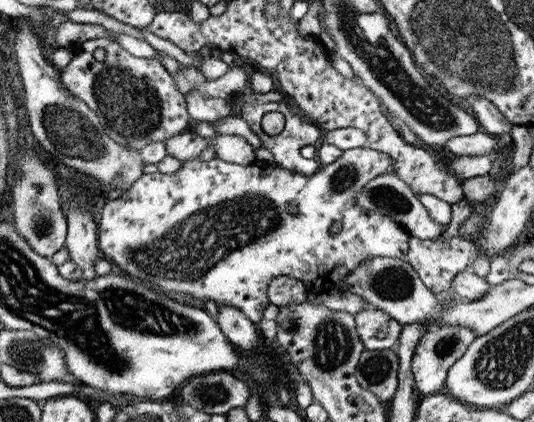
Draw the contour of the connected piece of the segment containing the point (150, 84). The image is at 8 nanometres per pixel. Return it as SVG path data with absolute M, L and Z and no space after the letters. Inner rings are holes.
M89 39L83 43L71 43L67 45L73 57L61 70L60 77L66 91L83 101L87 107L97 115L98 124L102 133L107 135L117 145L128 148L130 151L139 152L145 145L156 142L167 142L167 139L180 135L188 130L188 114L185 109L184 96L175 89L175 83L169 72L155 59L143 59L133 57L125 51L117 42L111 39ZM101 47L105 50L103 61L93 58L93 50Z

